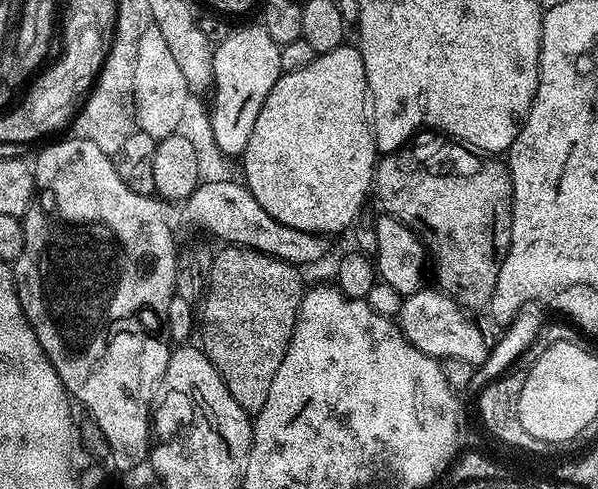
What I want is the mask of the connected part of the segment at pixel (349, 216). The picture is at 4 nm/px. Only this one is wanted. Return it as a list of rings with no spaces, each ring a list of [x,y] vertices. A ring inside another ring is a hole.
[[[343,42],[336,50],[328,50],[319,54],[309,66],[304,66],[304,70],[292,70],[283,72],[278,77],[276,86],[264,98],[264,106],[260,106],[260,114],[256,114],[256,126],[252,126],[252,138],[248,138],[248,146],[243,150],[240,157],[242,163],[242,172],[244,183],[249,188],[250,193],[268,210],[276,222],[284,222],[284,226],[292,226],[296,230],[308,230],[309,232],[321,232],[331,234],[330,232],[342,232],[351,227],[357,221],[360,213],[363,211],[362,203],[372,192],[374,183],[374,166],[376,163],[376,145],[374,142],[374,133],[372,131],[372,120],[368,115],[368,93],[366,91],[366,75],[364,74],[364,58],[357,47]]]

